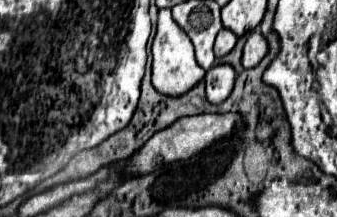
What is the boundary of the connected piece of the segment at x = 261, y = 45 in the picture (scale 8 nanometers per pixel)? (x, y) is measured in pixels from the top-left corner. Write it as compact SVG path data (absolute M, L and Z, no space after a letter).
M253 30L247 38L247 44L243 48L243 66L245 68L253 68L259 64L261 58L265 58L269 52L269 44L265 40L265 36L261 34L261 30Z

